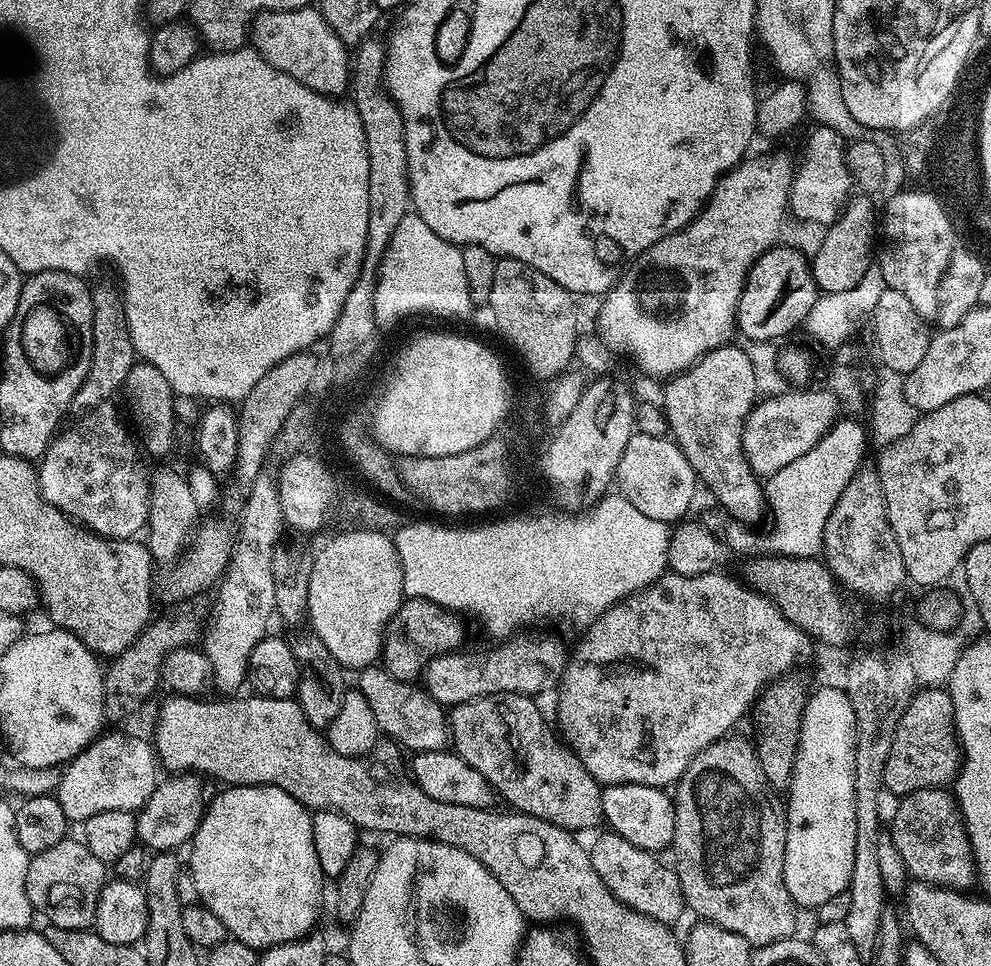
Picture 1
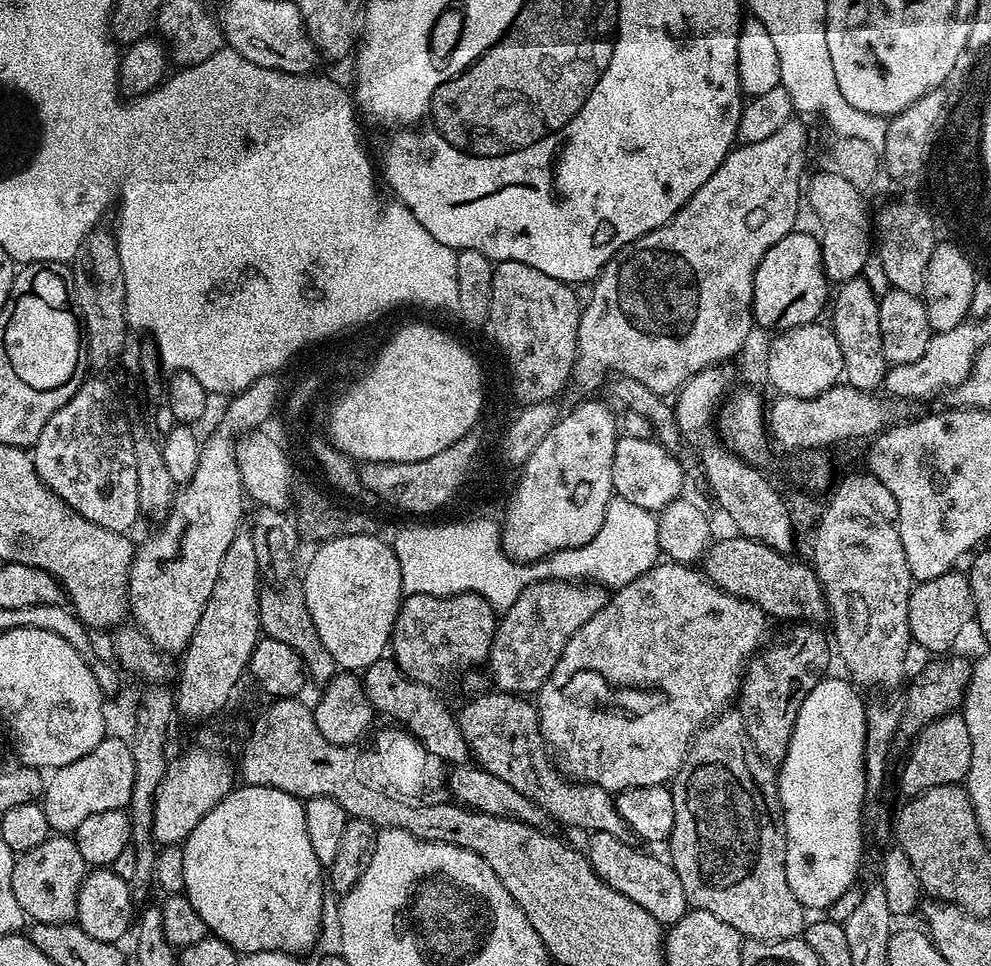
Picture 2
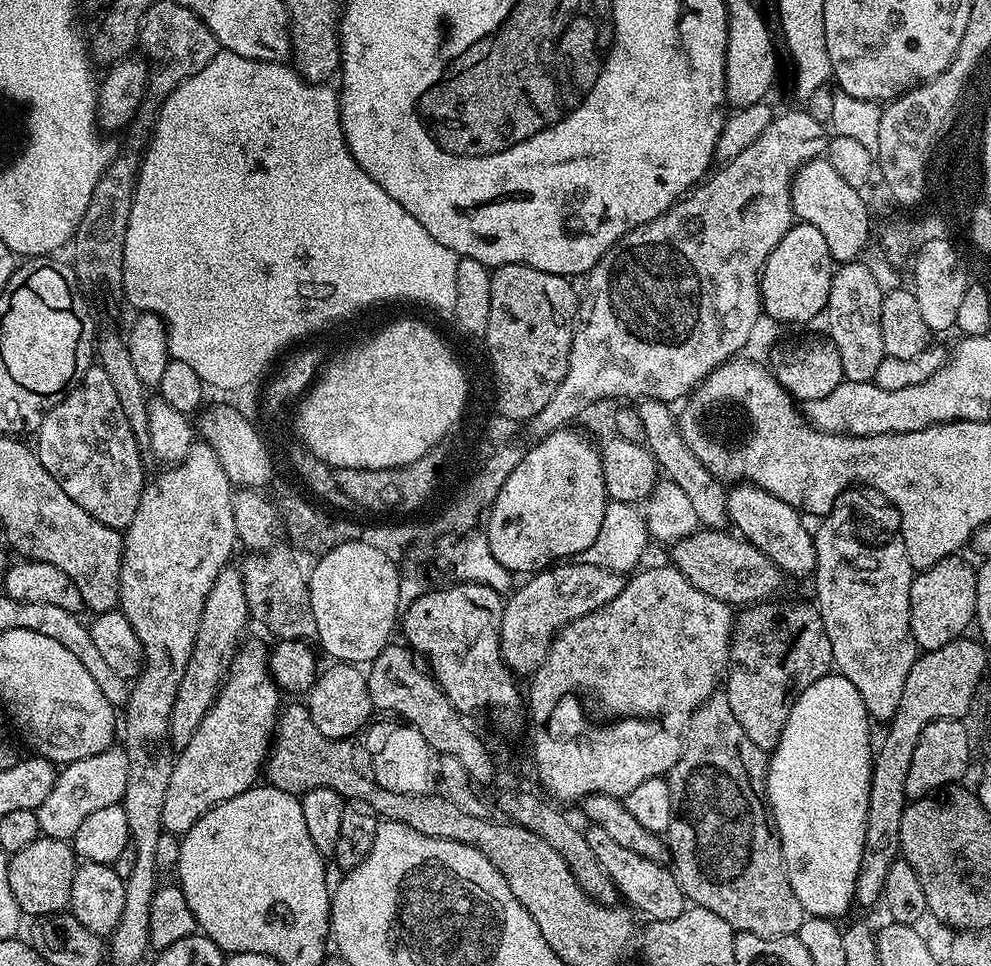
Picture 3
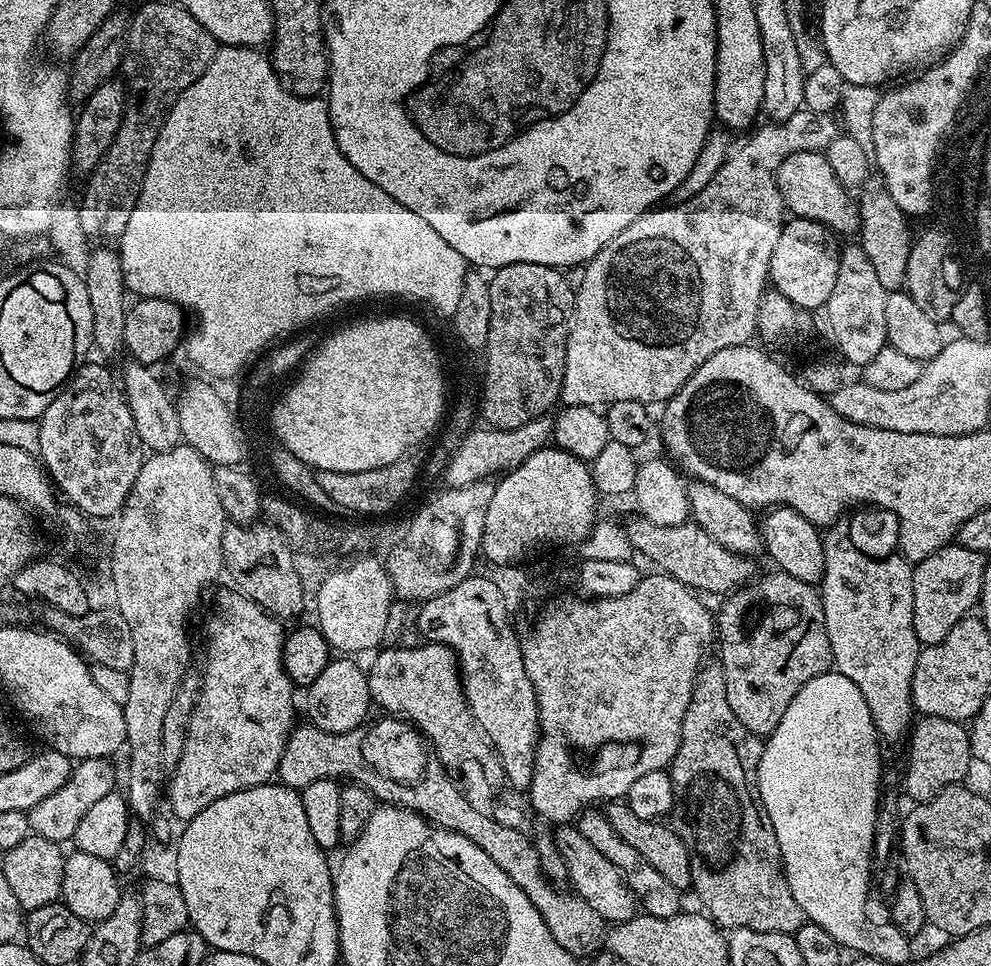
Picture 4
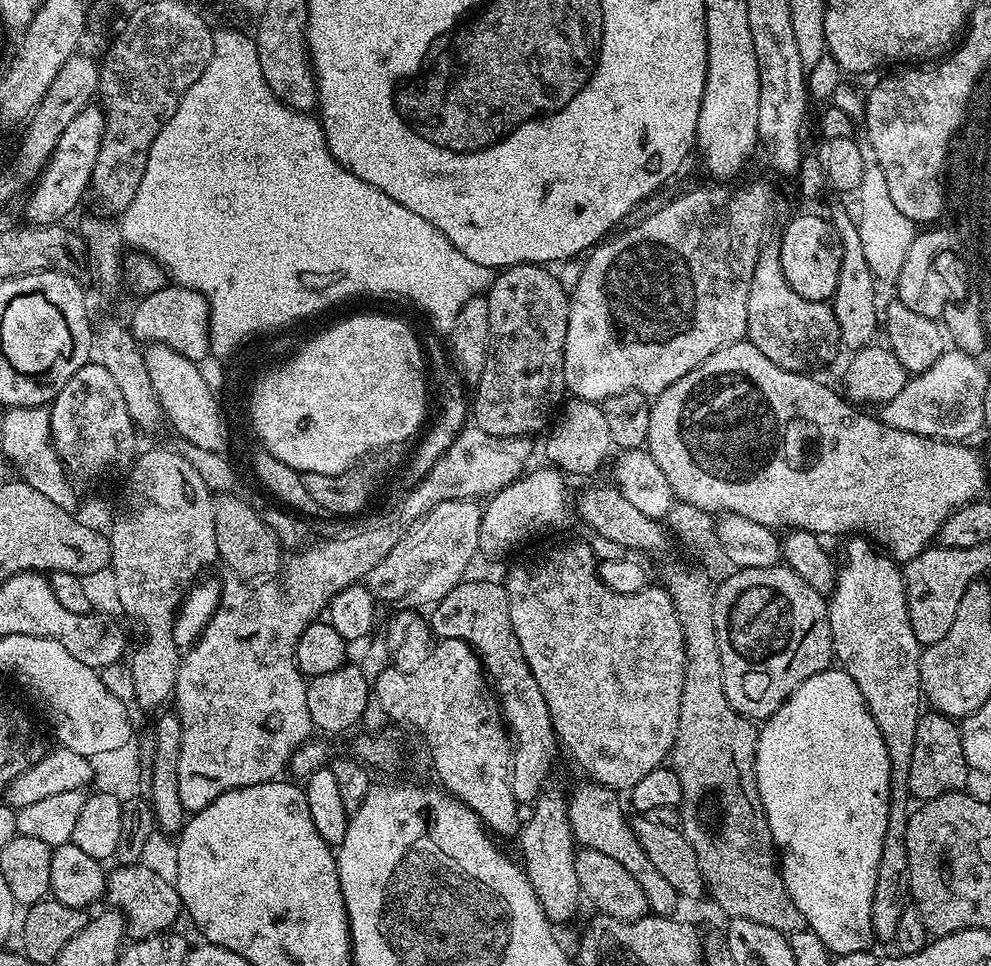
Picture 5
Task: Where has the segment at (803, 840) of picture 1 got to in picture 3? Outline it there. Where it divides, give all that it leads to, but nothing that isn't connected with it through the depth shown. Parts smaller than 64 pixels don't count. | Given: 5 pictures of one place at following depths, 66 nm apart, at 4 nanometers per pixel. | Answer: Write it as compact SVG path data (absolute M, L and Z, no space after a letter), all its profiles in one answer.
M829 674L818 682L814 682L814 686L806 686L803 696L796 699L790 710L790 718L786 718L782 738L766 764L766 799L770 809L770 819L776 829L776 835L780 837L782 858L786 866L786 874L790 878L790 886L798 902L802 902L805 913L810 916L841 918L840 916L847 914L848 907L853 907L856 898L856 879L858 870L862 866L862 846L866 838L866 814L872 790L872 765L874 763L874 740L872 744L872 732L868 729L868 724L870 725L870 717L867 708L863 704L862 696L854 688L854 683L842 675Z

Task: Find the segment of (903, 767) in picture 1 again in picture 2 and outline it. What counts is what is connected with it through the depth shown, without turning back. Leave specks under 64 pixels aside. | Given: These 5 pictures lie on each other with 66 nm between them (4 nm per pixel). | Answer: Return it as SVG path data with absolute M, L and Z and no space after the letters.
M951 714L930 721L911 741L908 750L908 761L900 772L900 788L905 792L905 797L919 796L934 786L967 781L972 747L970 730L966 730L963 715Z

